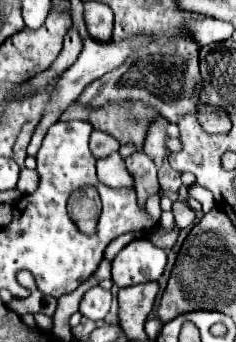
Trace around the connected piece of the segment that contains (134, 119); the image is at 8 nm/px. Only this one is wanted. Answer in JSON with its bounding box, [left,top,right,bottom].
[59,102,157,150]

